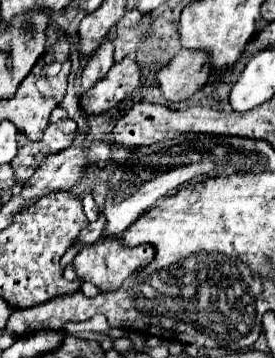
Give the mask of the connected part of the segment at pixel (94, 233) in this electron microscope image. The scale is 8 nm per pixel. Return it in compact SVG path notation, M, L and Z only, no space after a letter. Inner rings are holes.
M100 213L100 217L98 217L94 223L88 223L88 225L82 229L82 233L76 237L74 245L76 245L76 243L80 243L80 245L92 245L92 243L96 243L96 241L100 239L100 235L102 235L104 223L106 223L106 219L104 219L102 213Z

